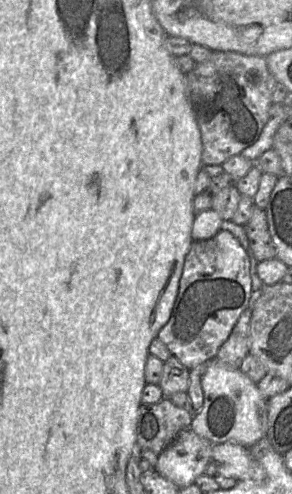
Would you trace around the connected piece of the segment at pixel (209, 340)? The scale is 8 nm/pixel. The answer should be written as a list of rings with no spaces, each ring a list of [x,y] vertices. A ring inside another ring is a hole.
[[[219,230],[212,238],[193,241],[184,261],[170,319],[160,329],[158,338],[171,354],[188,370],[216,358],[218,350],[228,339],[233,327],[244,310],[249,308],[252,296],[249,258],[240,242],[228,231]]]

